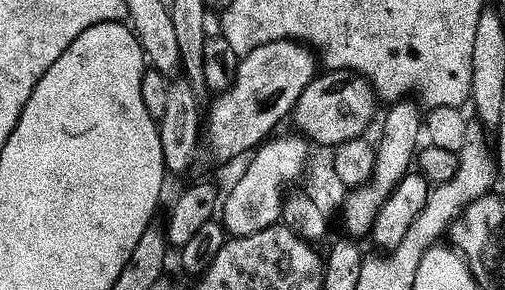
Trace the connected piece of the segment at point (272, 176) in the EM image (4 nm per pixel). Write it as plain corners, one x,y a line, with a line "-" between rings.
293,132
286,138
274,136
260,147
259,152
248,159
250,162
245,175
234,184
233,191
226,198
224,195
219,218
226,235
229,238
246,238
255,236
255,232
263,232
278,225
282,221
281,209
285,207
287,191
290,189
288,186
292,182
302,181
310,155
310,143

